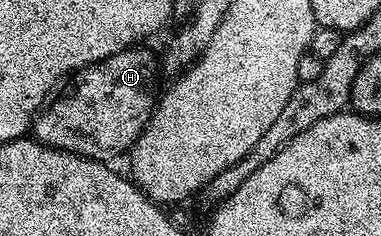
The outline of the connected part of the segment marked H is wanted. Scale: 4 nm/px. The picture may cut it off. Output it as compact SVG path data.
M133 46L106 58L101 64L91 64L75 73L76 93L64 96L47 105L37 115L34 121L34 139L40 144L57 148L63 152L73 152L91 160L112 162L115 156L129 151L137 138L144 132L152 111L156 108L158 91L156 92L156 75L161 75L162 68L158 63L158 56L150 49Z

